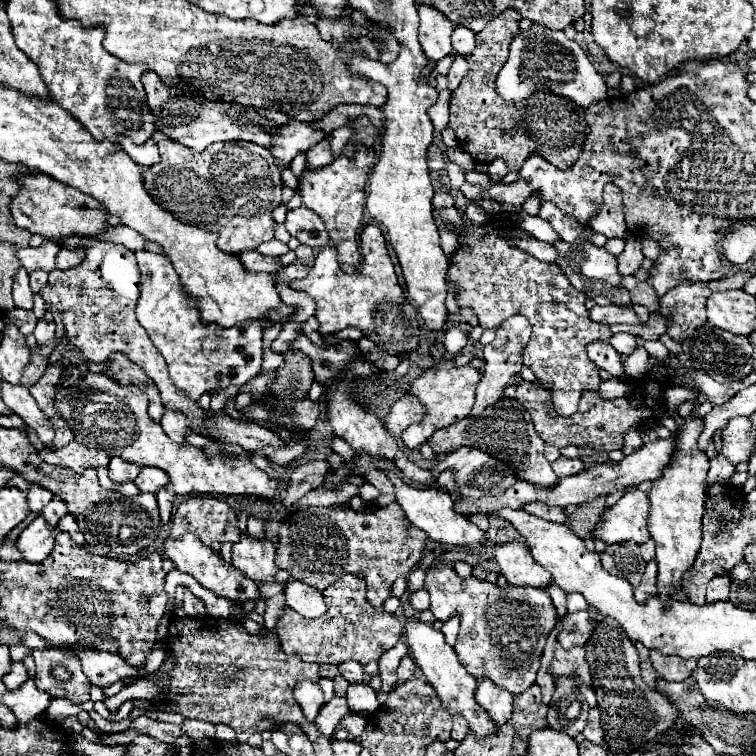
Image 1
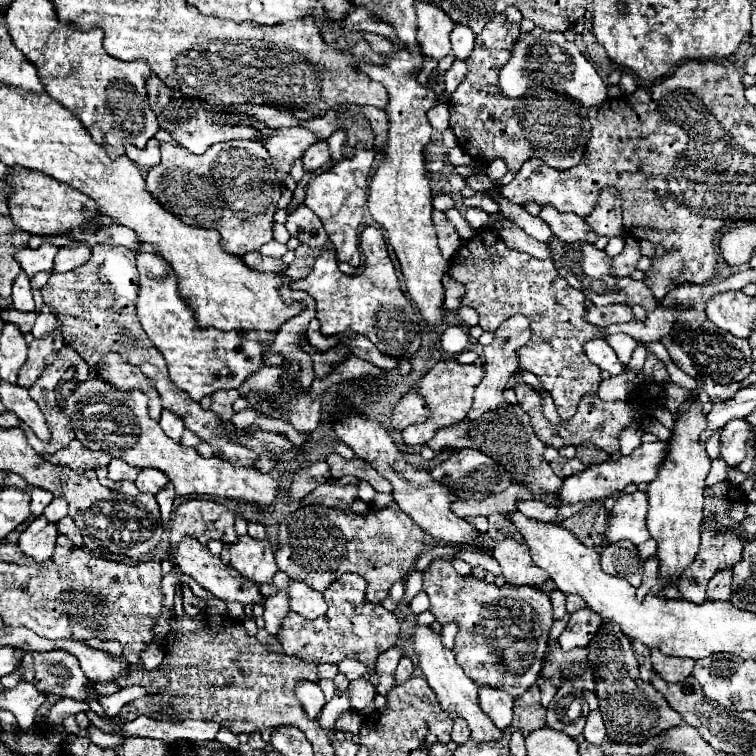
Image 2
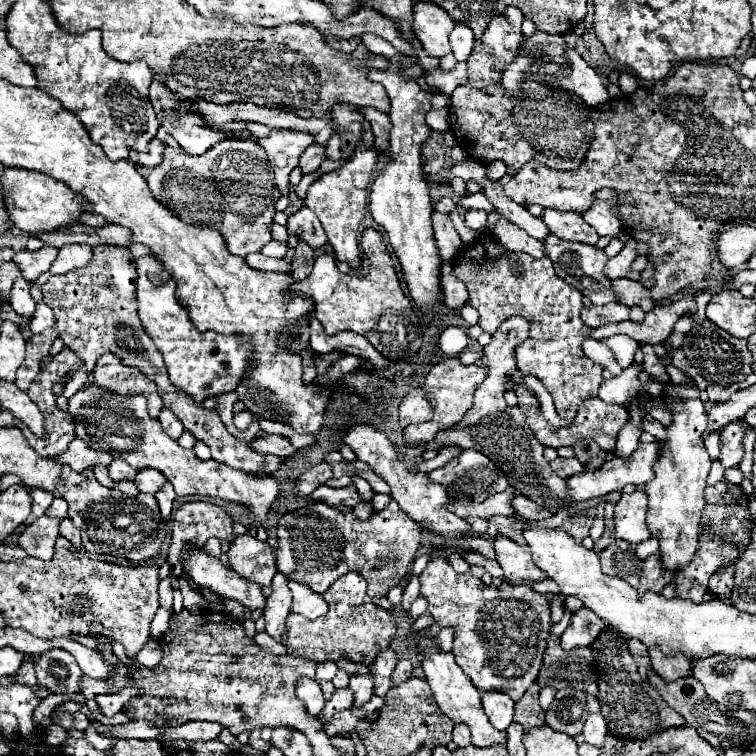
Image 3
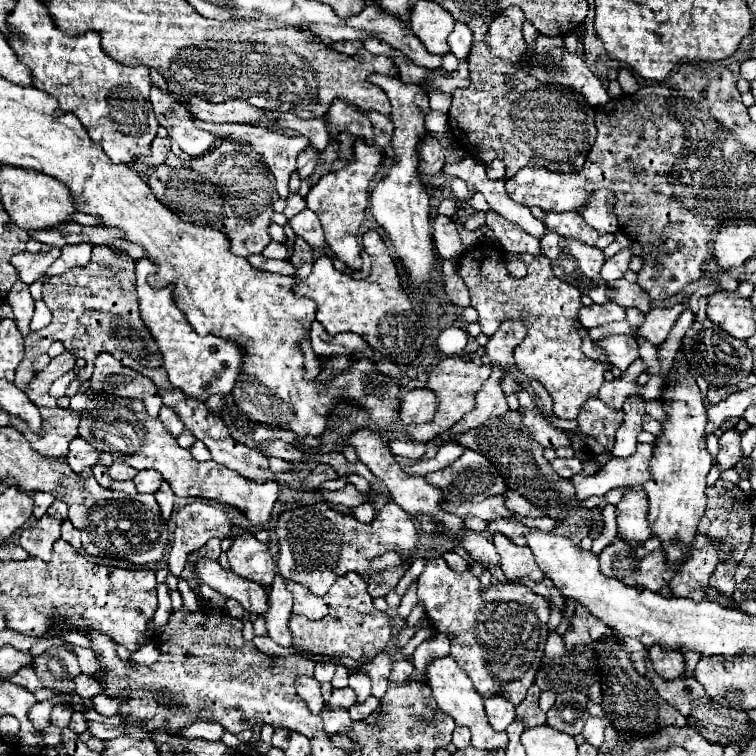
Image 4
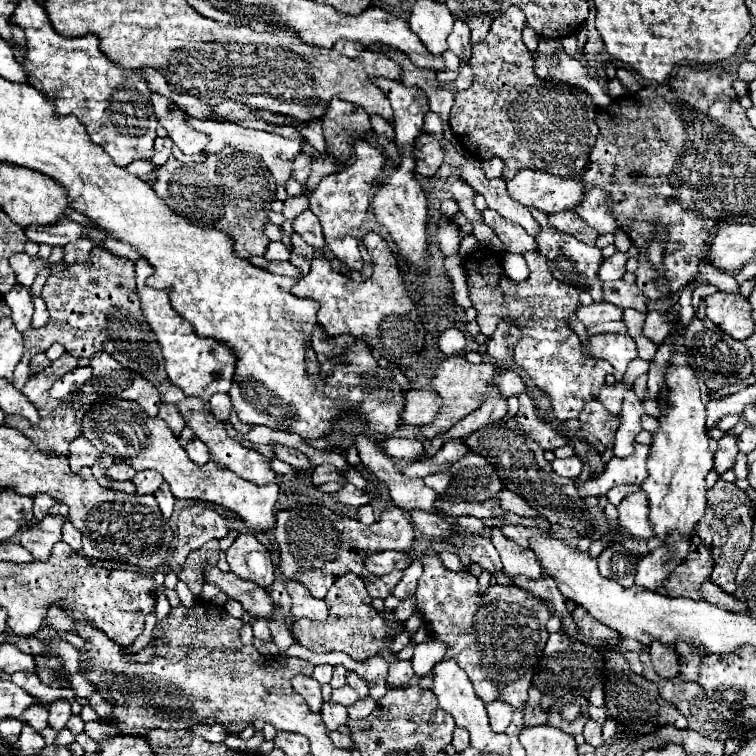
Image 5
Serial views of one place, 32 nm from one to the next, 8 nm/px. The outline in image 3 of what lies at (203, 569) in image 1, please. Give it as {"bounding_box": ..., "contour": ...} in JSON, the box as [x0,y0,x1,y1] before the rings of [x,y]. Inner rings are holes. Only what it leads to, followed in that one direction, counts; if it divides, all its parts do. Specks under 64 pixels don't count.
{"bounding_box":[184,548,266,610],"contour":[[[200,548],[184,552],[184,570],[198,586],[208,586],[224,600],[238,600],[248,610],[264,610],[266,606],[260,586],[238,576],[232,568],[222,566],[218,558],[204,554]]]}

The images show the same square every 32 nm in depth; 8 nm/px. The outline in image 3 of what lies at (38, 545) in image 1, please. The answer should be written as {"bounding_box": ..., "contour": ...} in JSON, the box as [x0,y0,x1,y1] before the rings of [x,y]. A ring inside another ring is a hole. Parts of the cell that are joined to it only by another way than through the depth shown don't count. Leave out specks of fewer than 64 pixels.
{"bounding_box":[18,516,60,560],"contour":[[[48,516],[38,518],[30,526],[26,526],[26,530],[20,534],[18,546],[22,550],[26,550],[28,556],[34,556],[40,560],[52,560],[54,542],[60,536],[58,524],[60,524],[60,520],[56,520],[56,518],[48,518]]]}

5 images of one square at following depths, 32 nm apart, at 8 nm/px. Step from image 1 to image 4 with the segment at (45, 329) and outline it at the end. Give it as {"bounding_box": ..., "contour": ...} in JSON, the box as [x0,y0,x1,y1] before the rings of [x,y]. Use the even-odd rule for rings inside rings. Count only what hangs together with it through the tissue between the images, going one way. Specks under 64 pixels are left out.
{"bounding_box":[30,300,52,330],"contour":[[[36,300],[36,312],[34,312],[34,318],[30,323],[31,330],[41,330],[45,326],[48,326],[52,320],[52,314],[48,310],[48,306],[42,302],[42,300]]]}

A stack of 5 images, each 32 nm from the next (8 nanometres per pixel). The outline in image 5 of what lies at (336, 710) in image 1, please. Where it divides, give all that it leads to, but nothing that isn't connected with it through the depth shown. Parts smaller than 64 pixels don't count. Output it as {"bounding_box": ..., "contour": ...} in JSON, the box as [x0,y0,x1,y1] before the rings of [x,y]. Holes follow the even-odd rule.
{"bounding_box":[332,686,358,706],"contour":[[[344,686],[344,688],[338,688],[338,690],[332,690],[332,702],[336,704],[344,704],[344,706],[350,706],[358,700],[356,696],[356,690],[350,688],[350,686]]]}

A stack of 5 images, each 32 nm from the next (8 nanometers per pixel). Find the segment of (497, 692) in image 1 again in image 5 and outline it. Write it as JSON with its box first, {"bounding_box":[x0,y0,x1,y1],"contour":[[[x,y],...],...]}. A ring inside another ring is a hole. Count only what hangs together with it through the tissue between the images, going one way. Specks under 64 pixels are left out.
{"bounding_box":[486,700,514,732],"contour":[[[500,700],[486,704],[486,710],[488,710],[490,726],[492,726],[494,732],[504,732],[504,730],[508,728],[508,724],[512,722],[512,714],[514,714],[514,710],[512,710],[508,704],[500,702]]]}

